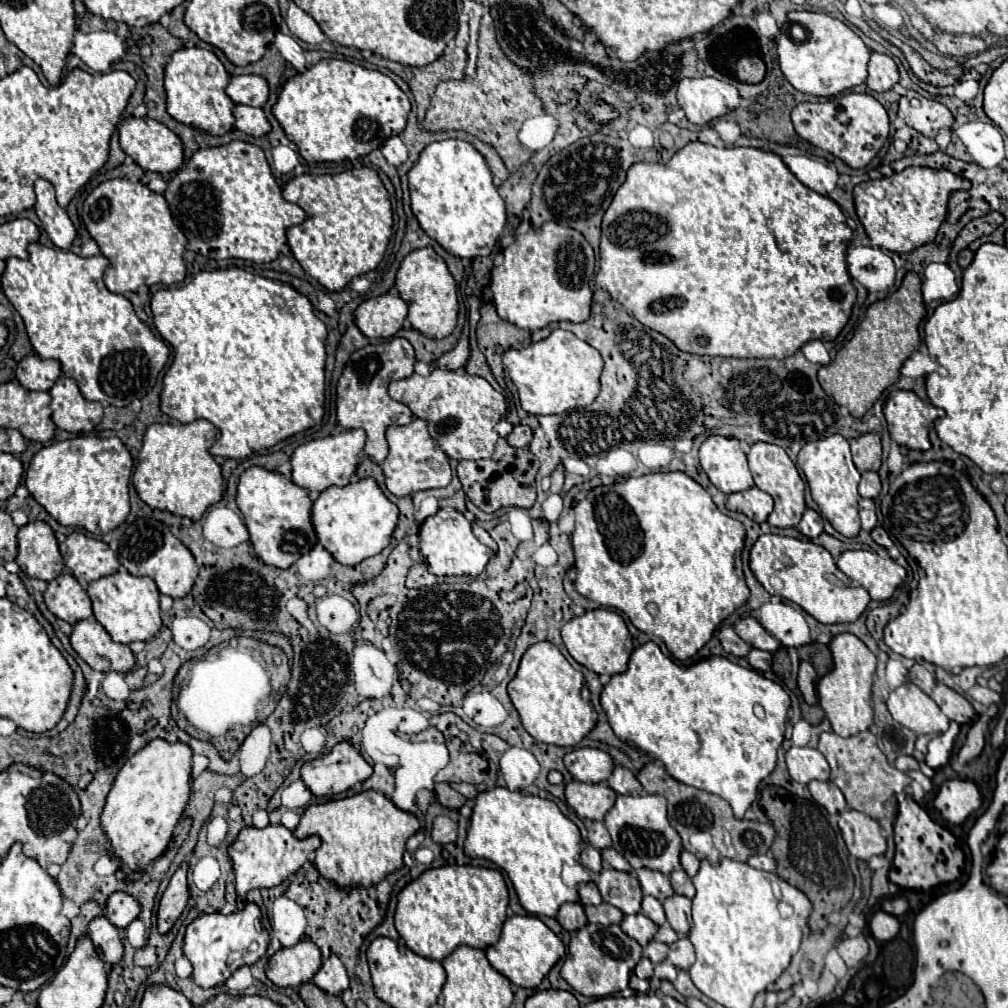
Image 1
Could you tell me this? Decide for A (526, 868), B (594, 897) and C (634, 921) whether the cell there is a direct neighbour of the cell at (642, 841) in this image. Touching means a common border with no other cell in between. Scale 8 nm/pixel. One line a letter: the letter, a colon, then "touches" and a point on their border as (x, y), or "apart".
A: apart
B: apart
C: apart

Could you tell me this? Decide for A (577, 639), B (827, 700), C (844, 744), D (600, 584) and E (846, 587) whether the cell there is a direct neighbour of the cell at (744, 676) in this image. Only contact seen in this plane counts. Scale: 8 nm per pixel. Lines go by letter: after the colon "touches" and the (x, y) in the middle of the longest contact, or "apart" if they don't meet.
A: touches (627, 665)
B: apart
C: apart
D: touches (675, 658)
E: apart

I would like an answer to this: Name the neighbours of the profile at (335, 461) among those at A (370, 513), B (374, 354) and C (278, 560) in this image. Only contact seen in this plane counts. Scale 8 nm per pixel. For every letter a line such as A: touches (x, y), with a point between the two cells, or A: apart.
A: touches (337, 485)
B: touches (363, 430)
C: touches (298, 485)

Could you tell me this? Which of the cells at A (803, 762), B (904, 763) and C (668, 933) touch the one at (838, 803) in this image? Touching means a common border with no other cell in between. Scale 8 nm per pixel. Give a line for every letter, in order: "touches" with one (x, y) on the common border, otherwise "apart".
A: touches (817, 779)
B: apart
C: apart

